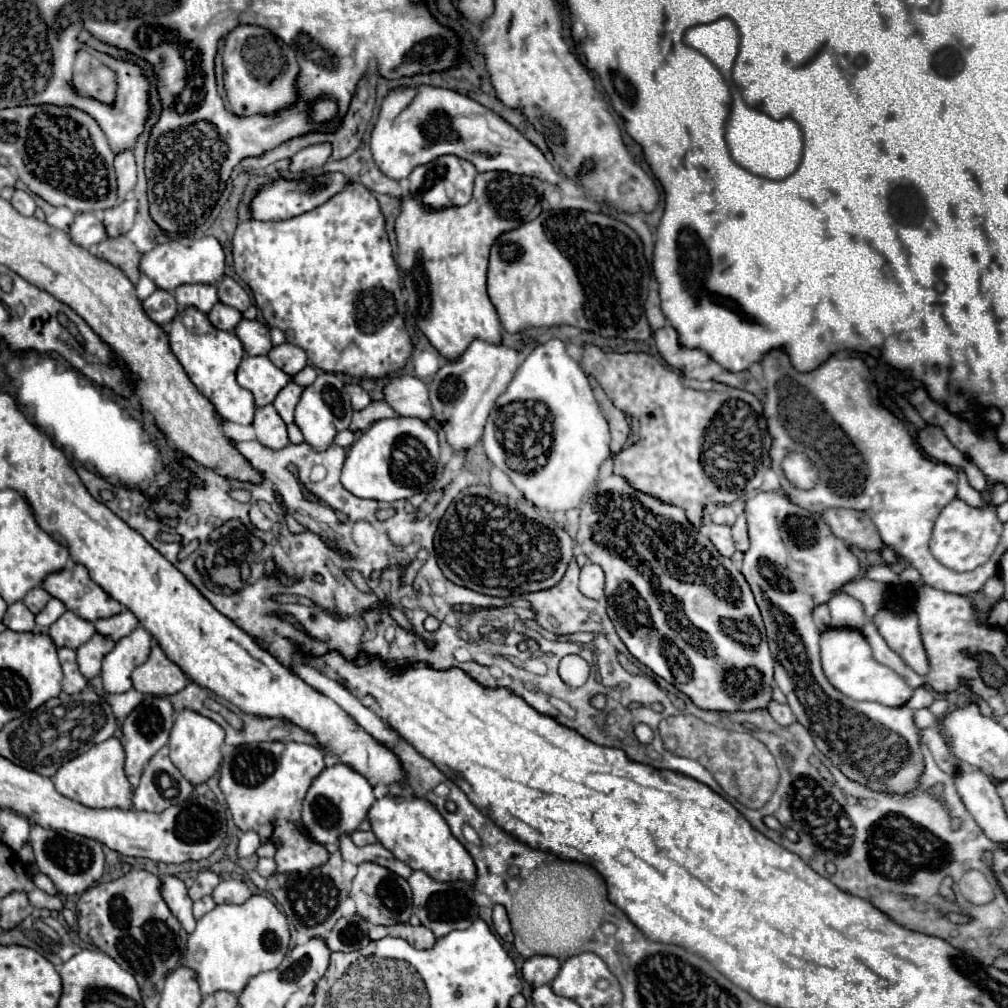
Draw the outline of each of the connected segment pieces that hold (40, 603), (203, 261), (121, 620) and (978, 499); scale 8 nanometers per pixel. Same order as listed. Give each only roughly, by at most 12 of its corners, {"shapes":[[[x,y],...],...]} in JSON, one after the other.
{"shapes":[[[32,588],[22,602],[38,612],[52,598],[44,588]],[[212,236],[146,252],[140,270],[158,288],[216,284],[226,256]],[[132,612],[96,620],[96,632],[118,642],[138,626]],[[958,470],[958,498],[982,508],[980,492],[968,484],[962,470]]]}

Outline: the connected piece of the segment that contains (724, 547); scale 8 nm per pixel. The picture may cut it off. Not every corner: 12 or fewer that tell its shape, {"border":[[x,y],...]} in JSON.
{"border":[[730,526],[710,528],[712,544],[722,556],[736,552]]}

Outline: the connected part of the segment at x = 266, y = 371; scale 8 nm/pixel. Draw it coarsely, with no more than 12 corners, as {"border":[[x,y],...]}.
{"border":[[244,356],[238,384],[256,406],[272,404],[292,378],[268,356]]}

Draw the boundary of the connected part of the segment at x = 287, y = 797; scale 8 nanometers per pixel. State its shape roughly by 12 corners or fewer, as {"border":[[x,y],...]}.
{"border":[[262,742],[220,766],[234,824],[276,846],[276,874],[330,854],[300,818],[324,752]]}

